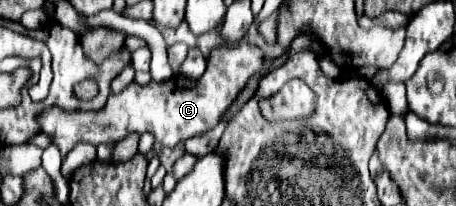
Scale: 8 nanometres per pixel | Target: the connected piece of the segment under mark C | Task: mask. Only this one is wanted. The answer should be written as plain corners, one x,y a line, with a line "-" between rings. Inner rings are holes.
240,42
234,48
220,46
212,52
208,60
208,68
204,76
198,80
186,76
174,76
166,82
150,82
146,86
132,82
120,94
110,94
106,106
98,112
64,110
58,106
50,106
38,114
38,126
40,132
50,136
52,144
58,146
62,158
66,158
66,154
80,142
90,142
90,144
102,144
112,140
118,142
128,132
140,132
140,134
152,132
162,146
172,148
186,138
200,136
212,130
252,74
260,70
270,72
282,66
284,62
286,62
284,56
264,62
260,48
250,46
246,42

